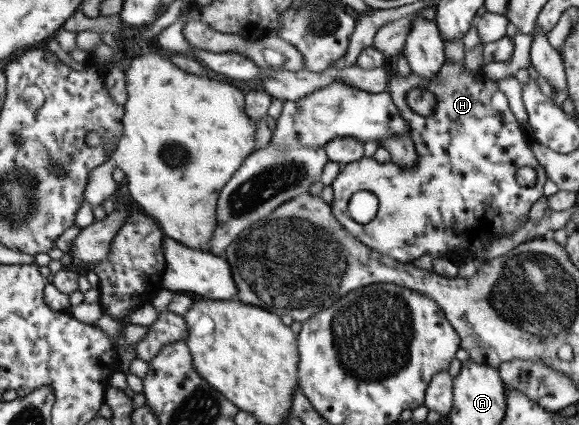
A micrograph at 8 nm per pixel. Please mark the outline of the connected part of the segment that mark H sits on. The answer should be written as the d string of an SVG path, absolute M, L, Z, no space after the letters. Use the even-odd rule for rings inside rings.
M447 60L438 77L434 77L432 81L412 73L408 77L402 77L395 72L390 78L388 93L402 112L401 116L410 123L411 138L418 152L418 163L414 167L401 168L394 162L380 163L374 158L364 156L342 165L331 184L334 191L331 203L334 216L367 246L398 261L409 263L429 255L433 259L448 258L458 263L472 259L479 265L486 261L481 259L482 251L517 229L525 221L524 215L528 216L532 205L544 197L544 185L549 175L532 148L536 139L533 141L534 137L522 129L518 113L511 108L508 97L502 93L496 80L488 79L484 72L481 76L474 77L464 63ZM418 86L431 89L437 97L436 114L424 117L408 106L406 97ZM522 167L533 167L537 171L538 181L534 187L522 187L518 183L518 171ZM357 191L371 191L378 195L379 211L370 223L358 223L349 215L350 200Z

